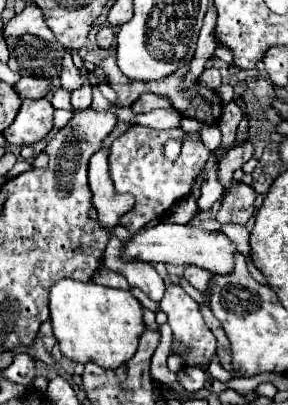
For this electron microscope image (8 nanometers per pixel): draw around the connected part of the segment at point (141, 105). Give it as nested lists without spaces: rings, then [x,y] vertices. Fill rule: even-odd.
[[[144,93],[134,105],[132,111],[134,113],[150,113],[154,109],[174,109],[170,99],[166,99],[164,95],[152,95],[152,93]]]

